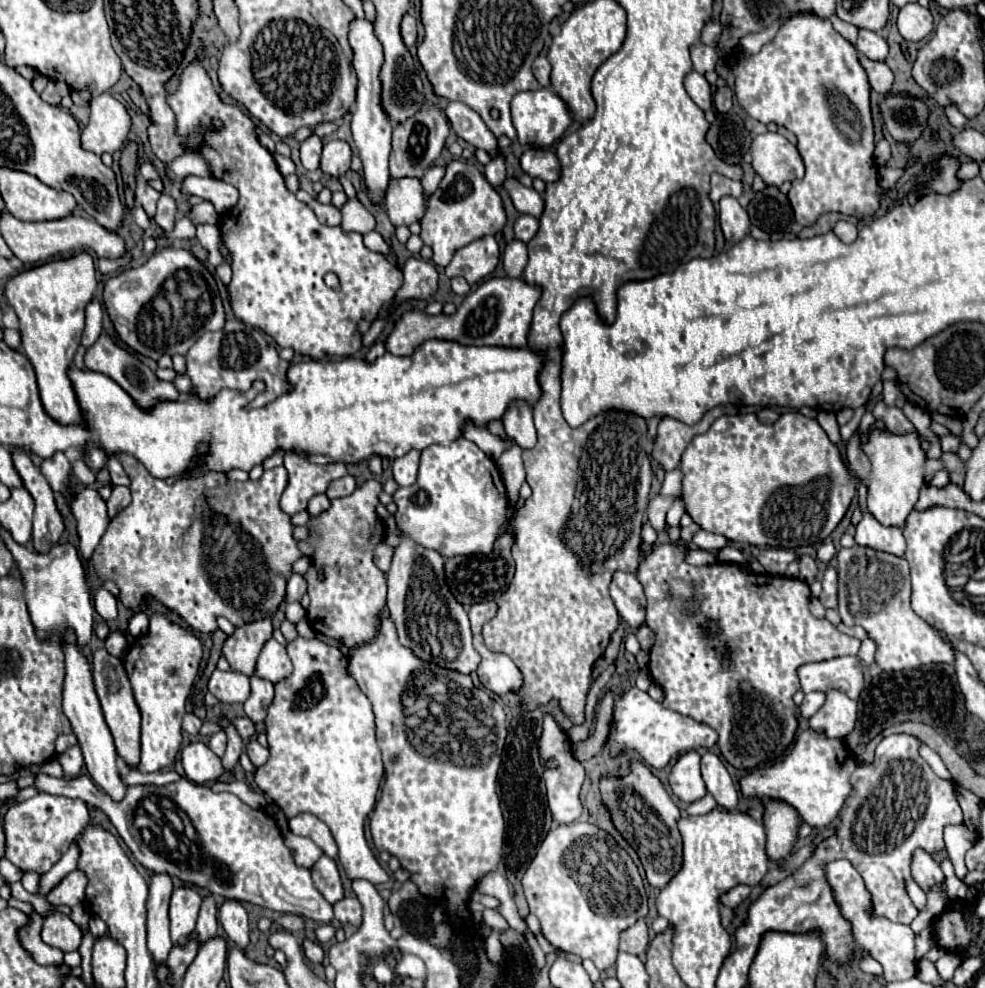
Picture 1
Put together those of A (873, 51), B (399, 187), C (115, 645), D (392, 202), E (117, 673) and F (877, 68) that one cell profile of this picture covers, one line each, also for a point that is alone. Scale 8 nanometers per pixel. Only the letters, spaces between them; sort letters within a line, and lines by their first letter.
A
B D
C
E
F

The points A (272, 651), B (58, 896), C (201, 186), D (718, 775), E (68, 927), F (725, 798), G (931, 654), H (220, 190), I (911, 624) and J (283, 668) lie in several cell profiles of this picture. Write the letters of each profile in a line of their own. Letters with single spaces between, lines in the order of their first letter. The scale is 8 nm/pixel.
A J
B
C H
D F
E
G I

